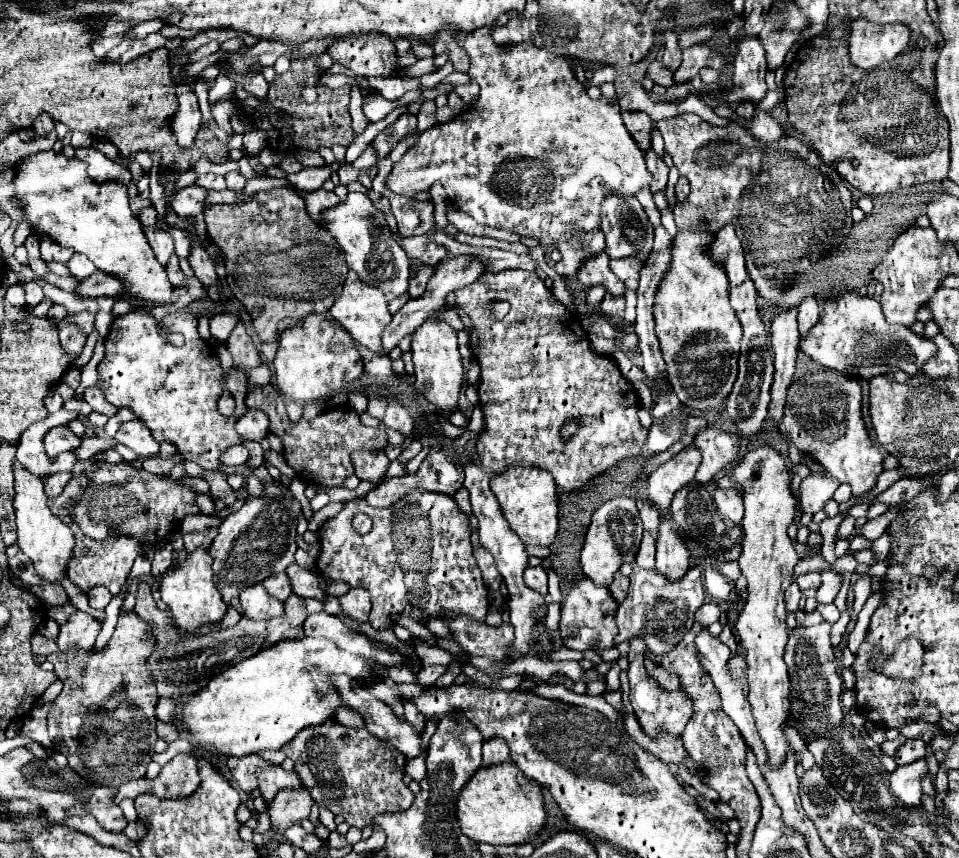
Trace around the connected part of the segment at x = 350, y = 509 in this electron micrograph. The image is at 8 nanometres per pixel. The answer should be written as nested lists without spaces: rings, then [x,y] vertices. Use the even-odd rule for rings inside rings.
[[[414,491],[390,507],[370,507],[364,497],[356,497],[344,503],[342,511],[328,519],[320,531],[322,551],[318,557],[318,569],[324,577],[342,579],[350,587],[363,587],[372,595],[370,625],[374,629],[388,629],[392,625],[392,613],[406,617],[444,617],[450,613],[466,613],[476,621],[484,621],[488,611],[488,589],[484,585],[482,573],[472,555],[470,543],[470,523],[468,515],[460,511],[458,503],[450,495]],[[356,513],[366,513],[372,517],[374,527],[370,533],[360,535],[352,529],[352,519]]]

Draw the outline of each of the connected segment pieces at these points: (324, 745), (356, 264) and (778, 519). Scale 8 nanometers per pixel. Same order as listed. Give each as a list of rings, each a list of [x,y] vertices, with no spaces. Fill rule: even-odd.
[[[326,721],[320,727],[300,731],[282,751],[294,761],[294,769],[308,787],[312,799],[334,815],[344,815],[346,823],[352,827],[364,829],[372,825],[376,815],[406,811],[414,801],[414,793],[402,781],[406,765],[404,755],[366,729],[350,729],[336,721]]]
[[[348,193],[348,199],[340,205],[324,211],[324,221],[320,221],[320,227],[330,231],[332,237],[340,243],[340,247],[346,251],[346,263],[350,269],[358,273],[358,277],[372,285],[380,287],[388,301],[400,297],[408,289],[408,275],[410,275],[410,261],[404,255],[402,247],[394,241],[384,213],[380,213],[368,195],[364,193]]]
[[[758,447],[750,451],[730,475],[744,489],[744,547],[738,559],[740,571],[748,579],[748,601],[738,617],[738,637],[748,657],[748,687],[750,705],[756,719],[758,733],[764,741],[768,765],[778,767],[784,763],[790,743],[784,727],[790,715],[790,677],[782,659],[788,641],[786,631],[786,603],[784,591],[792,583],[792,569],[798,563],[796,549],[788,537],[788,527],[794,523],[796,499],[790,489],[790,471],[786,461],[772,447]]]

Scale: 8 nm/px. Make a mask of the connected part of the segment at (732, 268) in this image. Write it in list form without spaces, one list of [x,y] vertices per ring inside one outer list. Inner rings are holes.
[[[724,225],[718,231],[718,239],[710,247],[710,255],[716,261],[724,263],[730,287],[740,285],[748,277],[746,267],[744,267],[744,249],[742,249],[740,239],[732,225]]]

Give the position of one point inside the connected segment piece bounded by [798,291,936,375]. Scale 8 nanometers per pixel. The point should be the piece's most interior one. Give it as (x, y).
(851, 333)

